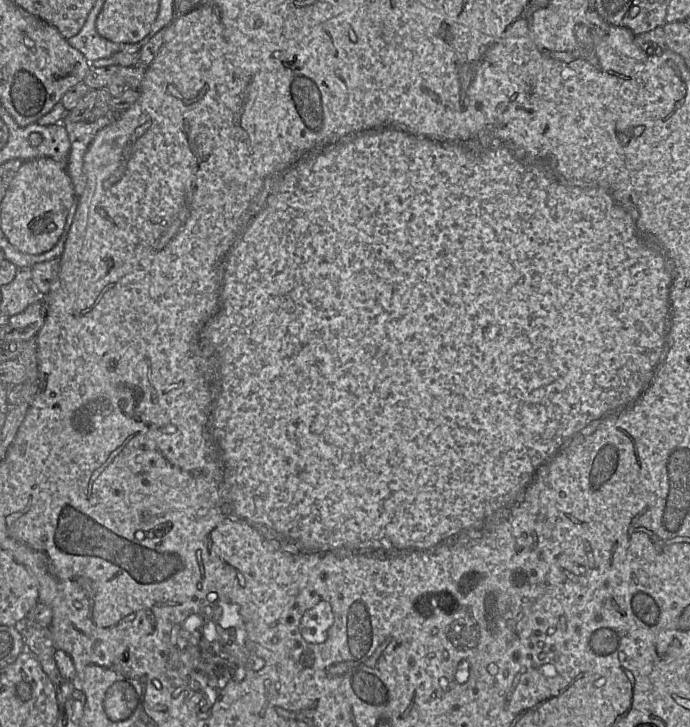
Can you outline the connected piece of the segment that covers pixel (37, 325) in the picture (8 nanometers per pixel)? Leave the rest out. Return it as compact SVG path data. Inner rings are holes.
M40 299L23 312L10 316L4 328L3 341L28 341L35 339L46 318L46 303Z

